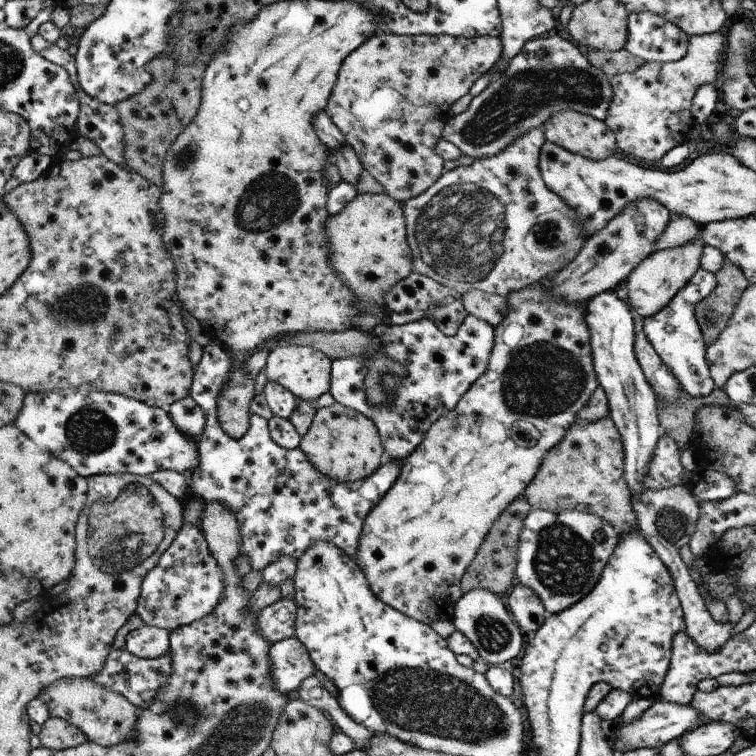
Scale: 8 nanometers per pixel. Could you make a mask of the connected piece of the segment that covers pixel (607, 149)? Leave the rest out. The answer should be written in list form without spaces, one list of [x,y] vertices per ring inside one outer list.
[[[576,110],[550,116],[541,129],[547,141],[590,160],[604,160],[617,148],[615,134],[604,121]]]

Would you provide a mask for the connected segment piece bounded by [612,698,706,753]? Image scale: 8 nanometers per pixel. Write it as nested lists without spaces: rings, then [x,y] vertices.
[[[661,698],[655,700],[646,712],[643,712],[638,720],[632,720],[628,724],[621,721],[614,722],[612,730],[615,749],[623,753],[629,750],[645,749],[646,747],[661,747],[674,738],[680,738],[684,732],[694,730],[706,722],[702,720],[702,716],[698,714],[698,710],[690,704],[688,706],[680,706],[680,704],[672,704],[672,702],[664,702]]]

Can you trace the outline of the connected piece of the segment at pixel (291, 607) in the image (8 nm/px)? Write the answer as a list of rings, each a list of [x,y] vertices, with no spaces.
[[[281,596],[278,601],[259,612],[260,634],[272,645],[286,638],[294,637],[297,610],[294,598]]]

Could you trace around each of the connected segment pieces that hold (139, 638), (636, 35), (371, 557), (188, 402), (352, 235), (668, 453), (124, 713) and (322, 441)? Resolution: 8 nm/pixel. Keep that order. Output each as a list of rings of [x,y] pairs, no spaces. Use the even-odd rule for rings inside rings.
[[[144,625],[126,636],[125,649],[141,659],[155,659],[170,651],[169,631]]]
[[[650,12],[629,14],[625,49],[645,62],[676,62],[687,53],[689,36],[676,24]]]
[[[542,283],[513,292],[510,296],[507,296],[507,302],[508,314],[506,314],[506,320],[492,329],[494,346],[492,347],[486,372],[463,394],[454,410],[433,422],[433,425],[426,431],[422,442],[416,447],[416,450],[405,458],[400,476],[396,479],[394,486],[388,490],[364,518],[362,534],[358,538],[358,550],[356,550],[355,561],[358,563],[360,570],[362,570],[372,594],[378,600],[382,600],[384,604],[394,608],[394,610],[398,610],[398,612],[428,626],[431,626],[436,621],[452,619],[454,606],[463,595],[462,586],[460,586],[462,577],[470,562],[474,560],[490,527],[515,498],[523,495],[524,489],[528,486],[530,480],[536,476],[546,452],[554,448],[564,438],[568,429],[577,419],[578,411],[590,400],[594,390],[599,386],[592,360],[592,350],[590,350],[590,330],[586,326],[584,304],[581,305],[578,302],[572,304],[572,302],[566,302],[562,298],[554,300],[548,294],[548,288],[542,286]],[[520,420],[526,420],[526,424],[532,424],[540,432],[540,440],[534,446],[526,446],[526,448],[518,446],[516,448],[516,440],[512,438],[512,426],[516,422],[520,422]]]
[[[192,397],[183,398],[180,402],[173,402],[168,411],[178,430],[181,430],[182,434],[188,438],[198,440],[201,434],[205,432],[207,415]]]
[[[388,193],[359,194],[344,207],[339,213],[333,213],[326,218],[326,238],[328,238],[328,254],[330,254],[330,266],[334,266],[338,278],[350,290],[358,300],[358,318],[354,318],[353,328],[364,332],[371,332],[374,327],[385,322],[384,312],[386,311],[384,294],[395,284],[404,280],[413,271],[413,256],[407,242],[407,228],[402,204],[394,200]]]
[[[663,434],[650,458],[650,468],[644,480],[644,488],[662,490],[682,483],[684,467],[680,462],[681,450],[670,434]]]
[[[92,677],[64,678],[46,686],[40,694],[51,717],[66,719],[85,733],[86,738],[100,746],[116,746],[137,736],[138,708],[117,691],[110,690]]]
[[[340,403],[317,409],[299,447],[318,472],[336,482],[361,481],[378,470],[385,460],[384,446],[374,422]]]

